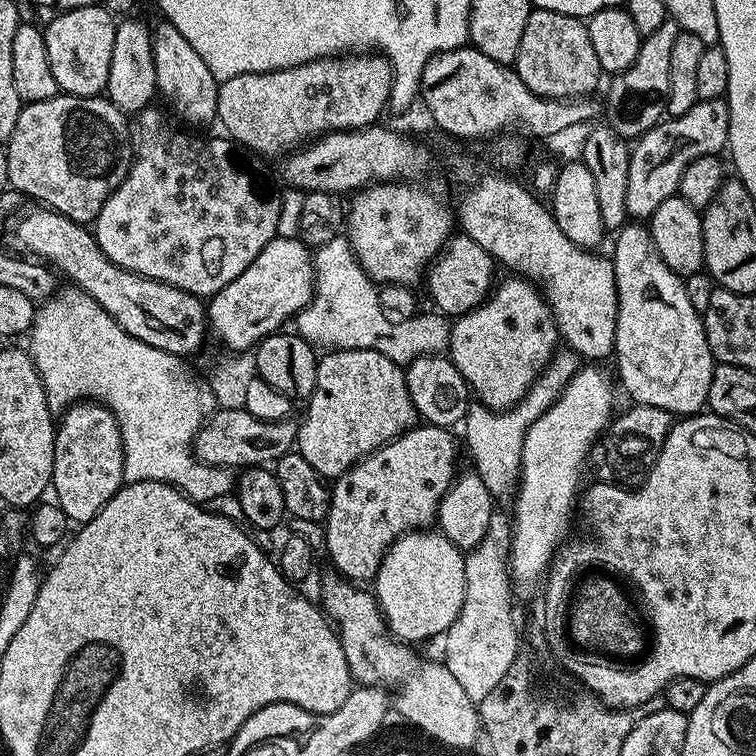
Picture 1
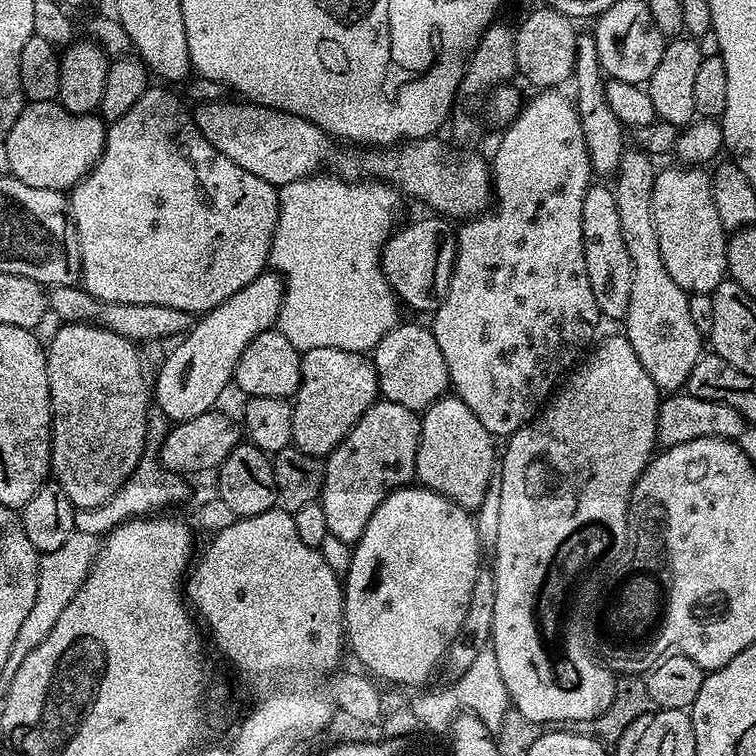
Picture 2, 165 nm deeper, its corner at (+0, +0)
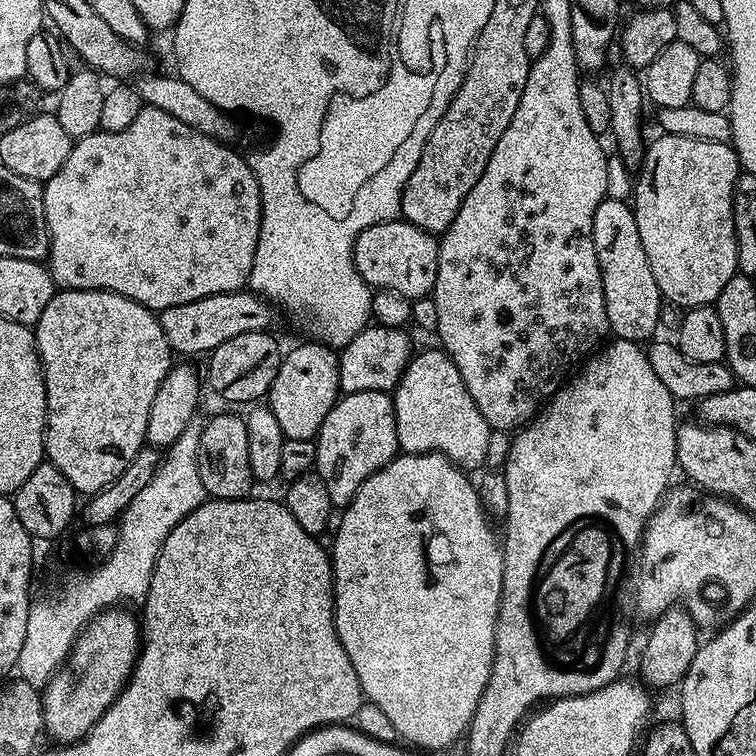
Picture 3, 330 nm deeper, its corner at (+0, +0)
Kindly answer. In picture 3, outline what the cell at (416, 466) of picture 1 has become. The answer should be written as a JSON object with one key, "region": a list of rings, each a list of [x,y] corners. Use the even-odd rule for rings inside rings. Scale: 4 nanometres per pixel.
{"region":[[[349,392],[341,395],[336,404],[326,414],[320,427],[320,433],[315,436],[316,466],[315,473],[326,482],[326,490],[330,493],[330,502],[334,506],[346,506],[358,494],[362,482],[370,478],[382,466],[386,466],[398,455],[400,443],[396,433],[396,419],[392,396],[387,392]]]}

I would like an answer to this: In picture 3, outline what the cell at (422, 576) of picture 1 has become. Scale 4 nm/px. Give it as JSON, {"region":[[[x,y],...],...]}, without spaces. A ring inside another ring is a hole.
{"region":[[[410,452],[398,454],[386,466],[379,468],[354,494],[354,498],[339,513],[335,525],[336,537],[330,543],[334,606],[336,607],[336,633],[358,674],[360,691],[367,703],[378,706],[386,718],[394,722],[394,730],[401,741],[409,740],[420,748],[448,748],[468,731],[468,723],[478,710],[478,702],[488,685],[492,673],[492,660],[496,657],[496,623],[500,599],[504,593],[504,550],[501,537],[492,529],[493,521],[485,512],[477,492],[477,485],[468,481],[469,473],[457,468],[451,460],[437,452]]]}

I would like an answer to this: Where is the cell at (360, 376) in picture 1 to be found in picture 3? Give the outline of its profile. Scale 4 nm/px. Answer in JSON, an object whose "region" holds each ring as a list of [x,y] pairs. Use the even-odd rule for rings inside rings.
{"region":[[[323,342],[300,344],[280,357],[278,374],[266,397],[266,407],[278,418],[289,440],[310,440],[320,433],[326,414],[336,404],[340,391],[340,361],[337,353]]]}

